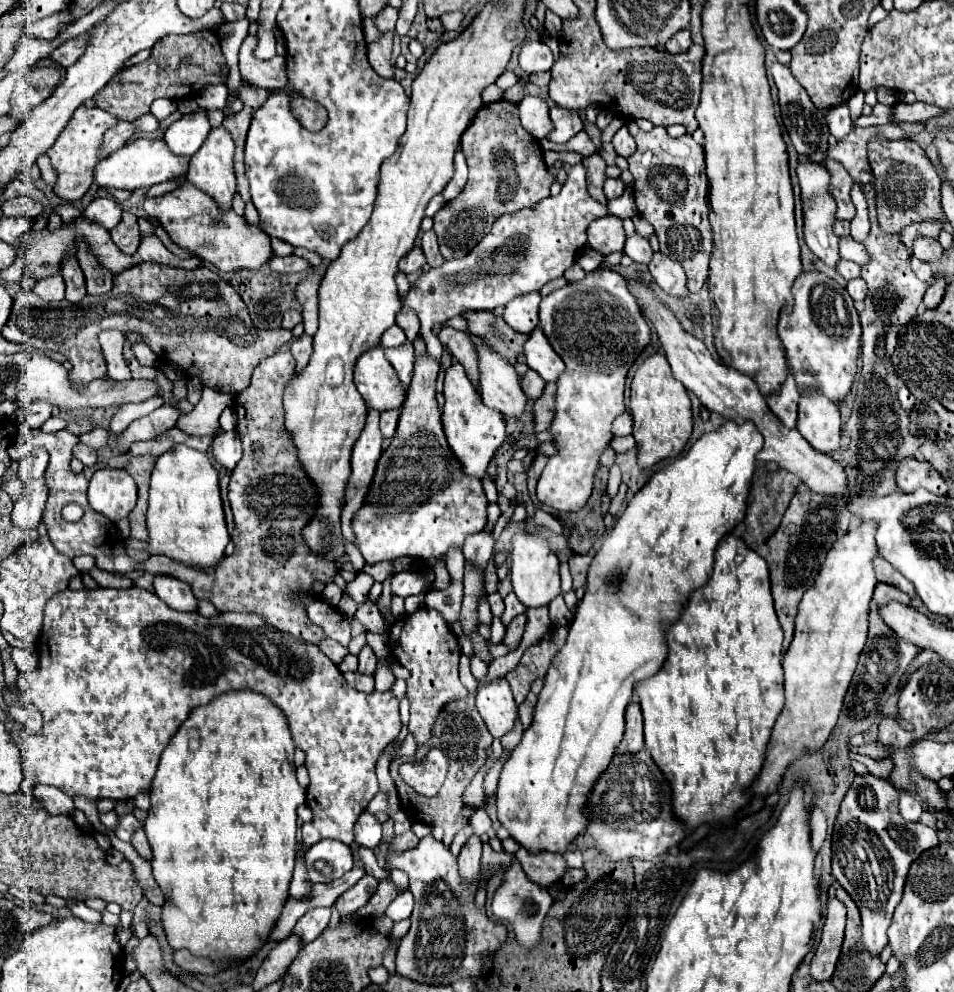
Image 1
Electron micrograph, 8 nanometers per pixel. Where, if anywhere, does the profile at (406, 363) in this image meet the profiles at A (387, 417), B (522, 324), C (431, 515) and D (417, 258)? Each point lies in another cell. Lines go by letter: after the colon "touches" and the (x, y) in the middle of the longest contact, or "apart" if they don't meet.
A: apart
B: apart
C: touches (412, 373)
D: apart

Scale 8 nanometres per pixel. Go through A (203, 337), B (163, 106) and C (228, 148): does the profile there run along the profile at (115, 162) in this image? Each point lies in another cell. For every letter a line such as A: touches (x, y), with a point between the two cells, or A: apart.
A: apart
B: apart
C: touches (187, 167)

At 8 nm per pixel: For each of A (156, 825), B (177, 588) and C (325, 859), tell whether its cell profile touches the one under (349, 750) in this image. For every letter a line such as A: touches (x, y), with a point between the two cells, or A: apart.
A: touches (209, 703)
B: touches (171, 607)
C: touches (312, 846)

